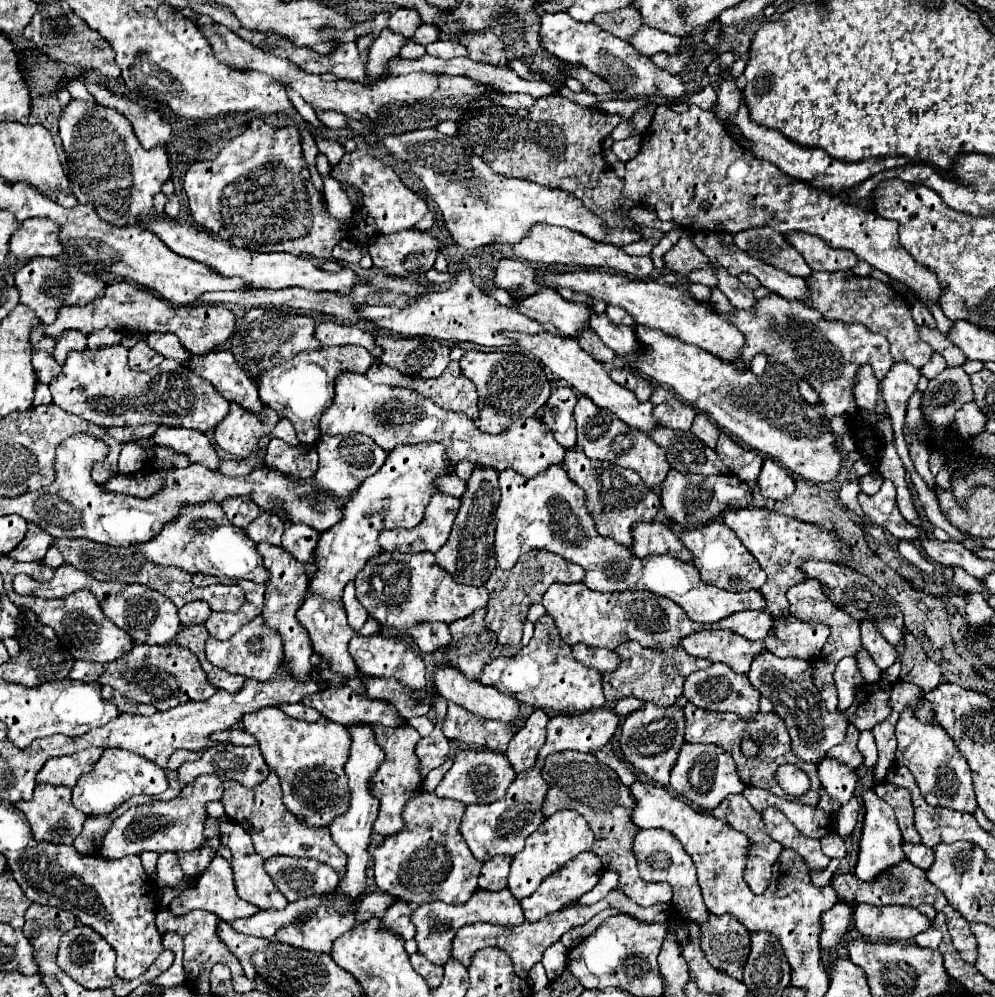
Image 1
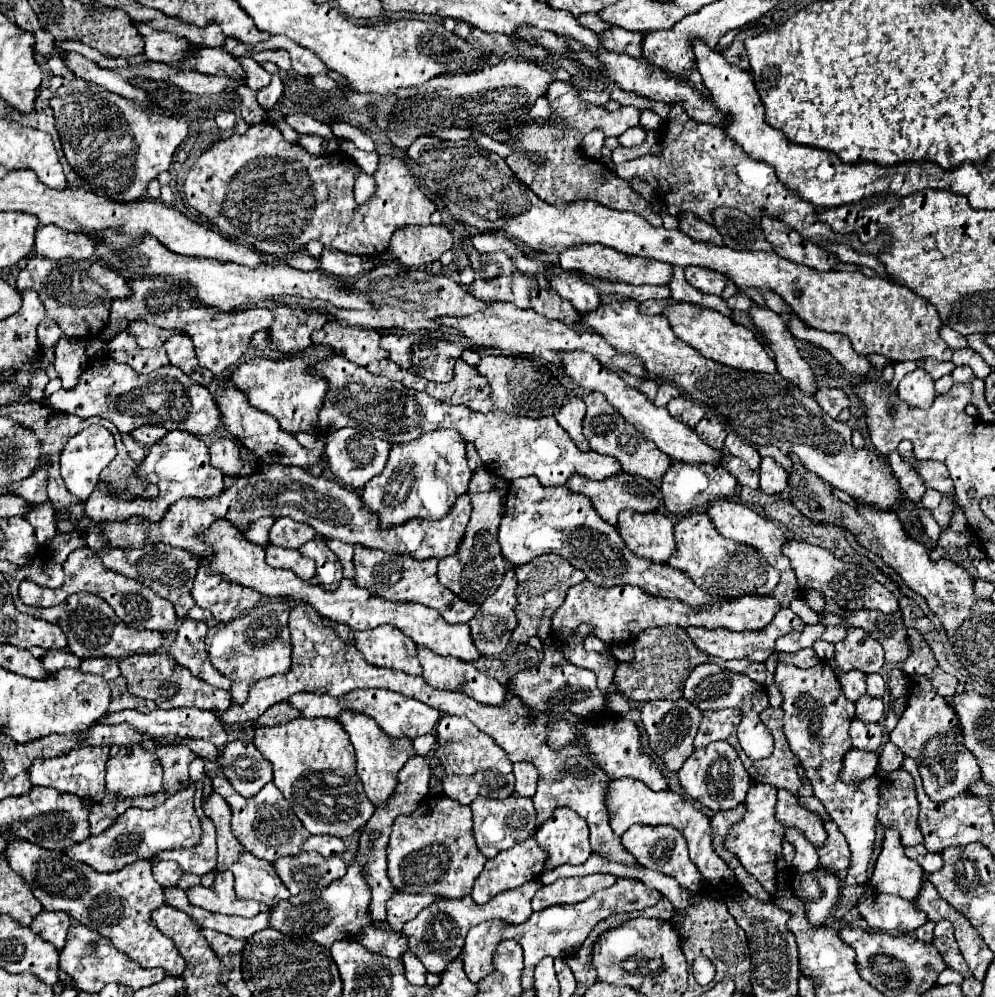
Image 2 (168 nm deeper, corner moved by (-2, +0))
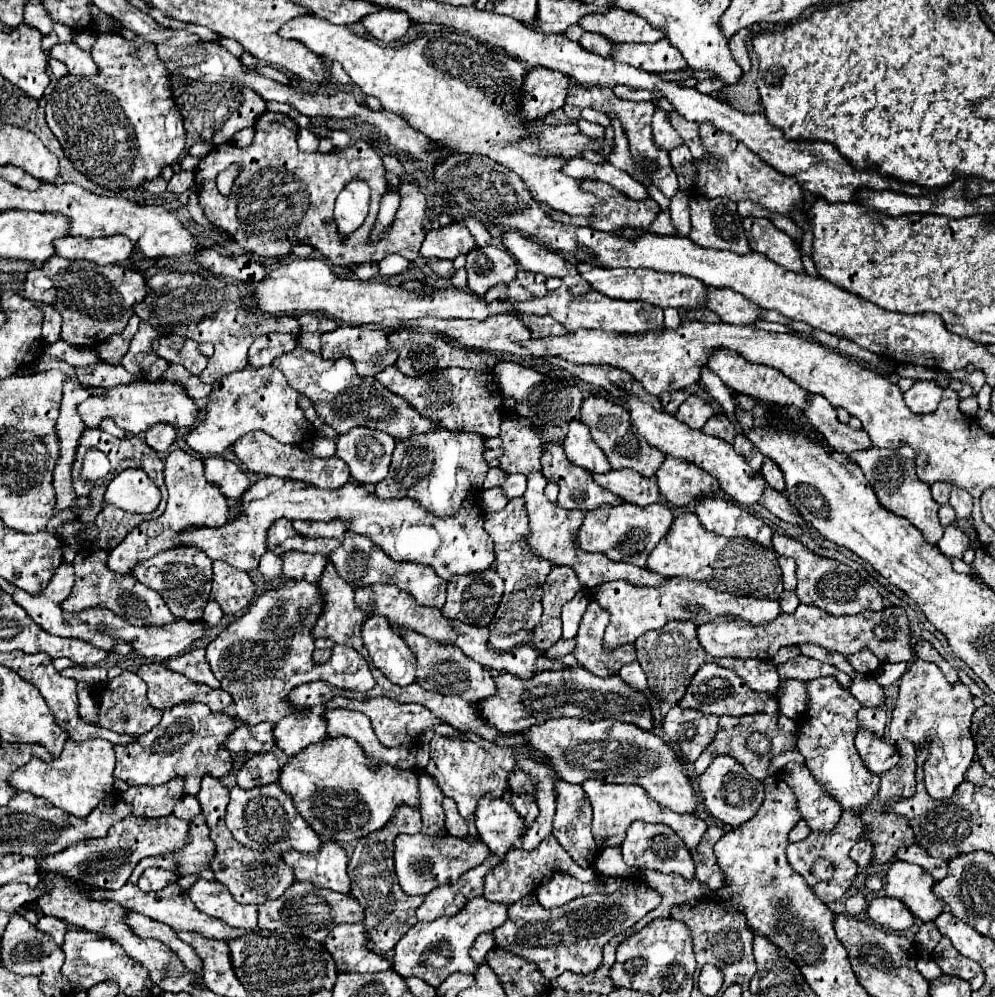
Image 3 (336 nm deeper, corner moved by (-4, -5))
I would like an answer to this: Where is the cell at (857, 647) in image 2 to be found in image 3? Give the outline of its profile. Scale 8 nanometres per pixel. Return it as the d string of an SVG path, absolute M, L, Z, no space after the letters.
M863 648L863 650L855 652L855 654L849 654L847 662L855 668L855 672L861 672L861 674L871 674L873 672L873 676L877 674L877 670L881 666L879 658L867 648Z

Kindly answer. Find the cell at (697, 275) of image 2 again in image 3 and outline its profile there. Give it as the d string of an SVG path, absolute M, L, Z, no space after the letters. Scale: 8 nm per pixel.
M707 286L707 308L719 314L723 322L729 324L753 324L759 320L759 306L755 306L751 300L743 298L735 290L727 288L715 288Z

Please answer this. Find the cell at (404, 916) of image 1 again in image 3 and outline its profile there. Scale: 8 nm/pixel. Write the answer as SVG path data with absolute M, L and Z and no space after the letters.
M361 924L335 926L325 948L333 956L337 970L383 972L391 968L391 962L385 956L379 956L367 948L367 934Z

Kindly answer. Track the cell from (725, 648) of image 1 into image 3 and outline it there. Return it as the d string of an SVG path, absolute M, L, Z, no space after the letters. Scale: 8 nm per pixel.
M799 604L793 614L779 614L775 622L767 626L747 626L743 620L733 620L733 616L717 618L715 622L703 624L697 628L697 638L703 650L713 658L757 658L757 660L771 660L781 646L803 646L803 644L819 644L827 650L835 650L841 654L855 654L855 650L867 646L879 662L895 664L895 662L913 662L913 648L911 648L911 632L909 620L903 608L889 606L881 612L863 612L855 616L833 616L817 606Z

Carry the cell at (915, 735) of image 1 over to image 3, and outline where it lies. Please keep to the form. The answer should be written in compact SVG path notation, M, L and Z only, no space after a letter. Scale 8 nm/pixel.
M915 660L901 678L899 698L893 710L889 738L911 740L915 748L929 748L929 756L923 764L925 788L931 798L949 798L955 788L965 780L965 772L975 756L975 742L969 732L971 716L975 712L971 692L961 682L949 684L941 670L925 660Z

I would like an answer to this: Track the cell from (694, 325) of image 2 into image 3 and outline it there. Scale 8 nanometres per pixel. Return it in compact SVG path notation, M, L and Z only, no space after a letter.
M713 348L709 352L711 356L707 358L707 366L735 392L743 392L747 396L753 396L753 398L761 398L761 400L767 400L767 402L773 402L773 404L793 404L797 408L803 410L805 406L805 398L807 398L807 392L791 382L791 378L787 378L785 374L779 374L779 370L771 370L769 366L763 366L763 364L753 364L753 362L747 362L741 354L735 354L727 348Z

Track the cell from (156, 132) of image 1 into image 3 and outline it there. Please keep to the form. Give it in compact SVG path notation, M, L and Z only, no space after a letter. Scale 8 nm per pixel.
M59 42L51 50L51 58L61 60L73 76L95 76L99 74L89 52L83 52L75 42Z

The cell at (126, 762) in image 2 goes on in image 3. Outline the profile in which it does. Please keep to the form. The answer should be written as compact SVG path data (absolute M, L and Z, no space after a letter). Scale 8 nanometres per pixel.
M179 704L165 710L159 726L139 736L131 746L115 746L117 766L113 774L129 786L159 786L175 776L183 776L189 780L189 794L197 794L203 774L221 778L231 770L233 758L223 746L223 738L227 738L227 734L231 734L235 728L237 724L231 716L213 714L205 704Z

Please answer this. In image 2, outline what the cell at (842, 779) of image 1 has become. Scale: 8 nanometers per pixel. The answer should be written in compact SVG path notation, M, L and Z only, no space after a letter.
M851 749L847 751L845 759L843 759L843 771L841 771L841 779L845 783L857 783L863 781L869 775L877 773L877 763L879 763L879 755L877 753L865 753L863 749Z

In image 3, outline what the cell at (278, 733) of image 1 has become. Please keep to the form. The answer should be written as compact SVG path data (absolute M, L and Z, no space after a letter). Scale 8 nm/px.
M337 736L321 744L309 744L299 754L291 756L279 774L279 786L293 798L301 818L323 840L345 846L383 828L391 820L397 804L419 806L417 778L417 770L383 766L381 772L369 768L361 746L347 736Z

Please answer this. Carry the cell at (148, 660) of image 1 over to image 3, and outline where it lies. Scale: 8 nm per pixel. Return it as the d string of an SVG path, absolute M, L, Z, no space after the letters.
M159 662L143 664L137 670L137 676L147 684L147 698L151 706L159 710L185 702L203 702L213 714L225 714L233 700L225 690L213 690L209 686L191 682L183 674L177 674Z

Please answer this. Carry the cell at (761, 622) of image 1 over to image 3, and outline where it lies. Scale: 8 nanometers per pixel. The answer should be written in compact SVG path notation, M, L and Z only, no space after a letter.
M671 578L669 584L657 588L639 588L629 582L607 582L589 592L591 600L597 600L601 608L611 614L611 622L605 630L605 644L611 648L625 642L633 644L639 636L649 630L663 628L669 620L691 620L697 626L713 622L719 616L735 616L749 622L751 626L761 626L773 622L781 614L779 600L759 600L753 596L731 596L725 592L715 592L703 582L691 582L687 578Z

